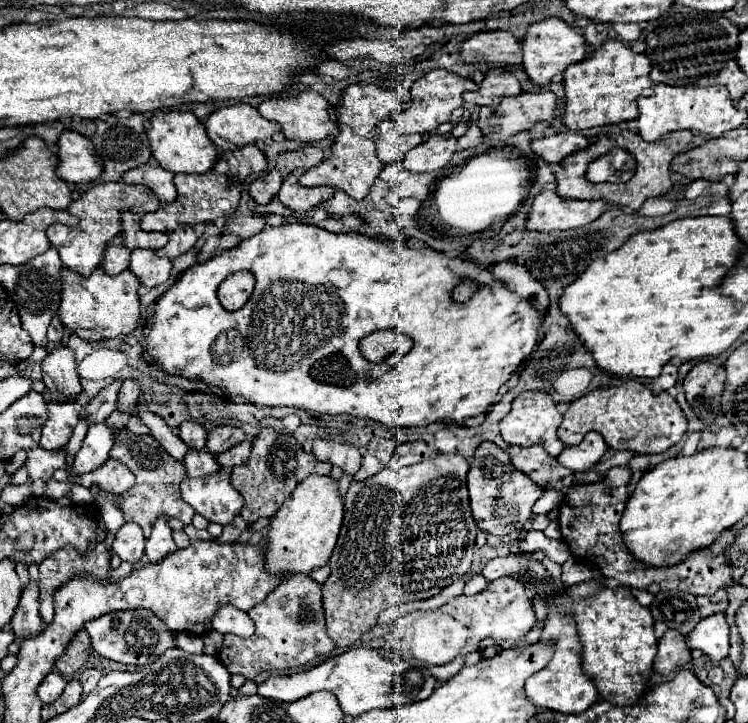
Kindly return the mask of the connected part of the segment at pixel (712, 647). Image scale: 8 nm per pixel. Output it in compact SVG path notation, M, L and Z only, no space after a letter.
M713 614L703 618L695 630L687 636L687 646L697 648L711 660L723 660L729 654L729 624L725 614Z

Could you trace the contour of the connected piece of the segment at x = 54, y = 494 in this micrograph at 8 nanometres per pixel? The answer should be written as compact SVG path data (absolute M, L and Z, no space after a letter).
M54 479L47 481L45 496L52 500L57 500L70 492L68 482L59 482Z

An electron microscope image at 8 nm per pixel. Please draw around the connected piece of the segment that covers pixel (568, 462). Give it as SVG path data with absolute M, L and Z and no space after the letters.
M589 432L579 444L565 446L563 452L557 456L557 462L569 470L583 472L591 468L595 462L599 462L605 450L607 450L607 444L603 436L599 432Z

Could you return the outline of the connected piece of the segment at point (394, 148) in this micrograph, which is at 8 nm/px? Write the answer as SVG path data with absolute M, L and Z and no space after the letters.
M383 120L375 130L377 140L377 156L383 164L397 162L405 156L405 152L423 142L421 134L401 134L393 120Z

